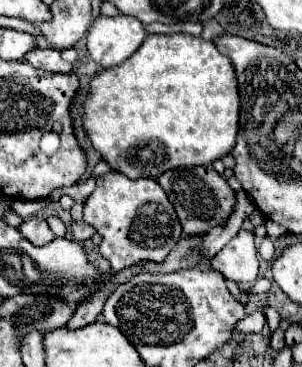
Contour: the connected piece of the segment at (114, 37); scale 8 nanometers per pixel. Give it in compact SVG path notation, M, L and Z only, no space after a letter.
M98 16L88 30L88 52L98 66L112 68L128 60L144 38L144 24L132 16Z

